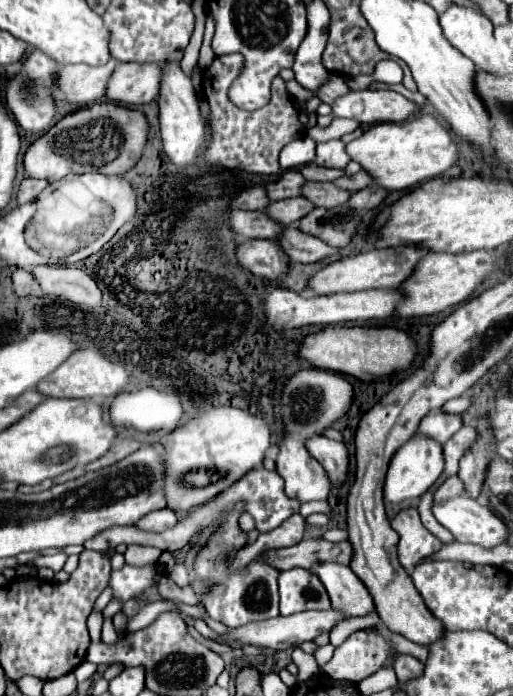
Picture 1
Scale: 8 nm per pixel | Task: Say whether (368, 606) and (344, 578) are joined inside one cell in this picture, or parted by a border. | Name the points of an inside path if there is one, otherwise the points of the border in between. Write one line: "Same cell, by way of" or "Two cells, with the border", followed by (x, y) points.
Same cell, by way of (353, 590)

